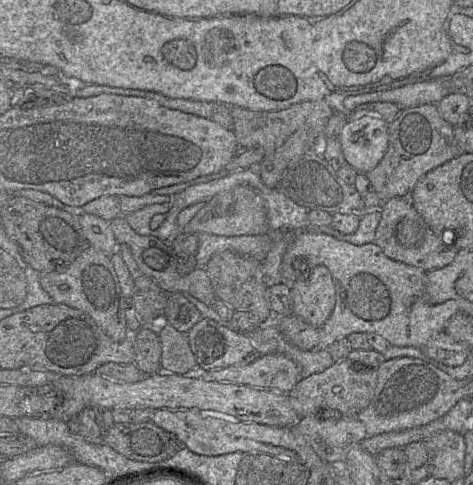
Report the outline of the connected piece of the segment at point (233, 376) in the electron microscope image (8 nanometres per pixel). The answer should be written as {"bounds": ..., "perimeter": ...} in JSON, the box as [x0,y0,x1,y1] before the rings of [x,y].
{"bounds":[198,354,300,394],"perimeter":[[[281,354],[261,355],[244,366],[198,372],[206,381],[242,384],[288,394],[300,380],[294,361]]]}

